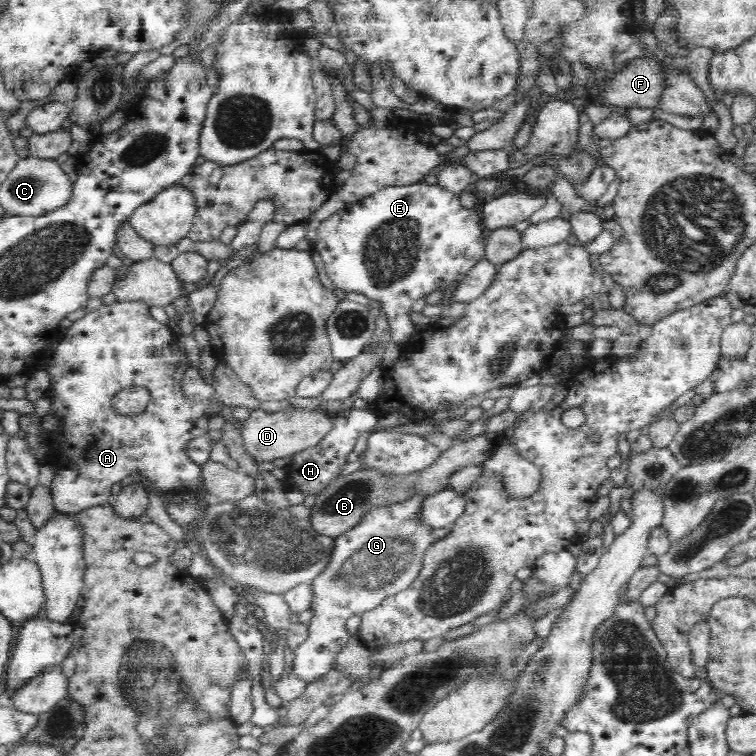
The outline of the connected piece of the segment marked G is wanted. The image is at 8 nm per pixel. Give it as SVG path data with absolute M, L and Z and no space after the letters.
M413 497L407 502L376 508L358 528L336 537L336 552L331 566L312 582L316 593L311 605L314 616L308 636L292 650L294 658L290 674L310 683L335 670L336 656L353 637L346 620L352 615L360 616L385 596L400 592L418 575L421 554L434 542L431 528L419 526L413 516L422 500L424 497Z

